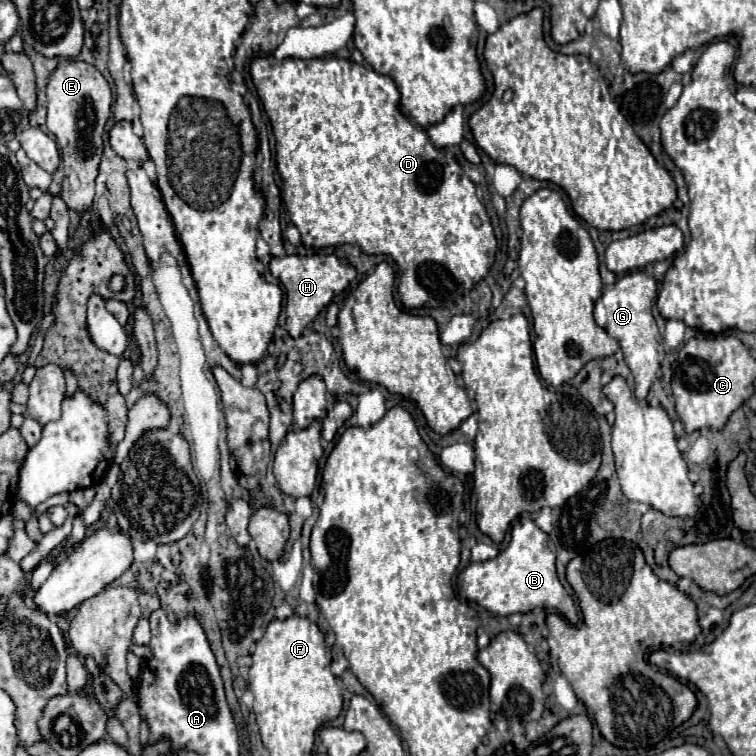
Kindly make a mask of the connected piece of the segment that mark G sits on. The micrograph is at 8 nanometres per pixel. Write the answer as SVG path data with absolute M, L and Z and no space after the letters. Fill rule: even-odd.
M631 271L623 275L611 289L605 289L597 299L593 315L597 325L601 325L611 337L619 341L625 363L635 377L635 397L645 399L651 383L657 379L664 350L659 344L660 332L651 315L653 303L657 299L657 281L645 271Z

